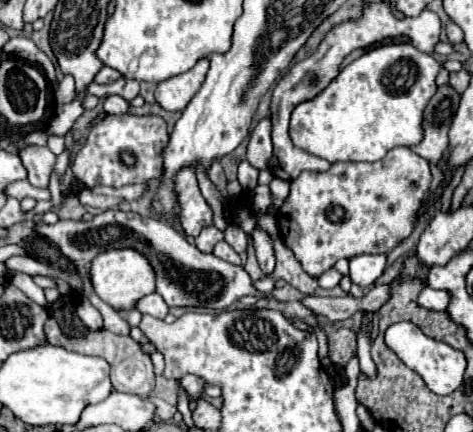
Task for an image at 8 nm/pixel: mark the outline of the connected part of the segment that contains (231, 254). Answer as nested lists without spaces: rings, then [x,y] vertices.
[[[219,241],[219,243],[215,245],[213,255],[217,255],[217,257],[223,259],[223,261],[229,261],[229,263],[233,263],[233,265],[241,265],[239,255],[237,255],[237,253],[233,251],[233,247],[231,247],[229,243],[225,243],[225,241]]]

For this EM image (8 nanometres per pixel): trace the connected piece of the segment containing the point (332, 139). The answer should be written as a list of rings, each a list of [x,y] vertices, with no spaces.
[[[411,43],[401,45],[381,45],[347,65],[331,85],[317,95],[315,99],[301,103],[291,117],[291,139],[295,147],[327,159],[335,161],[379,161],[393,147],[407,145],[413,147],[421,143],[423,137],[423,111],[433,93],[437,91],[435,77],[441,65],[427,53],[421,53]]]

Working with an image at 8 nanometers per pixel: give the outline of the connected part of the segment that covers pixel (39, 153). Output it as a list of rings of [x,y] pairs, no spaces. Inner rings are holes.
[[[27,147],[21,153],[23,165],[29,173],[29,183],[41,189],[47,189],[49,185],[49,177],[55,165],[55,153],[51,153],[49,147]]]

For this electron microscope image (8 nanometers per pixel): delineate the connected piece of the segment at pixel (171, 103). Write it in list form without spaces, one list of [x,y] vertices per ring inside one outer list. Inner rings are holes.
[[[201,59],[187,73],[165,79],[155,89],[155,99],[165,111],[183,111],[191,97],[199,91],[209,71],[209,59]]]

